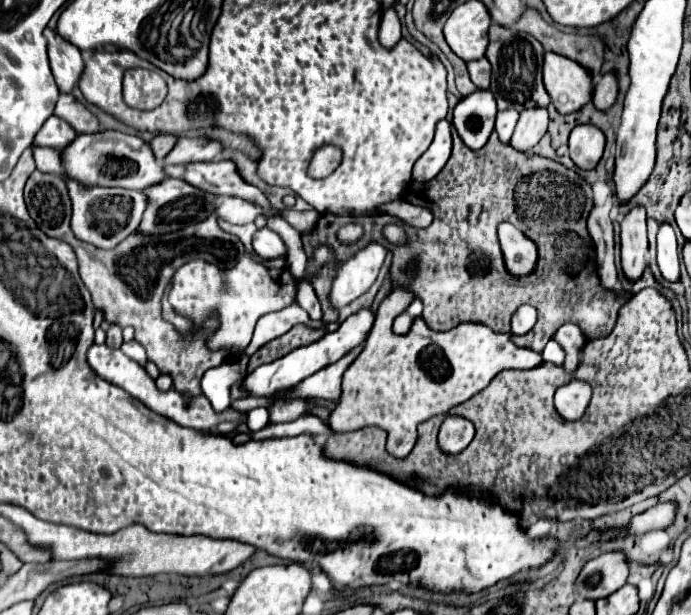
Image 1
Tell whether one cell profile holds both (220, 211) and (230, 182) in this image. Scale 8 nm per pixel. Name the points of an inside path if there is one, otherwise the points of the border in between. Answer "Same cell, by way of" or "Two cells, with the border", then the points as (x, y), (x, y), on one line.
Two cells, with the border (223, 196), (241, 198), (242, 200), (250, 202), (250, 204), (255, 204), (259, 207), (262, 207), (265, 210), (265, 212)

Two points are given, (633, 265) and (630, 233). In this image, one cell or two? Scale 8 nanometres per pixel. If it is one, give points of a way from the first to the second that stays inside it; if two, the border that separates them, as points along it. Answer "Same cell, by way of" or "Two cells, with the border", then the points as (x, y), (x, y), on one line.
Same cell, by way of (628, 250)

